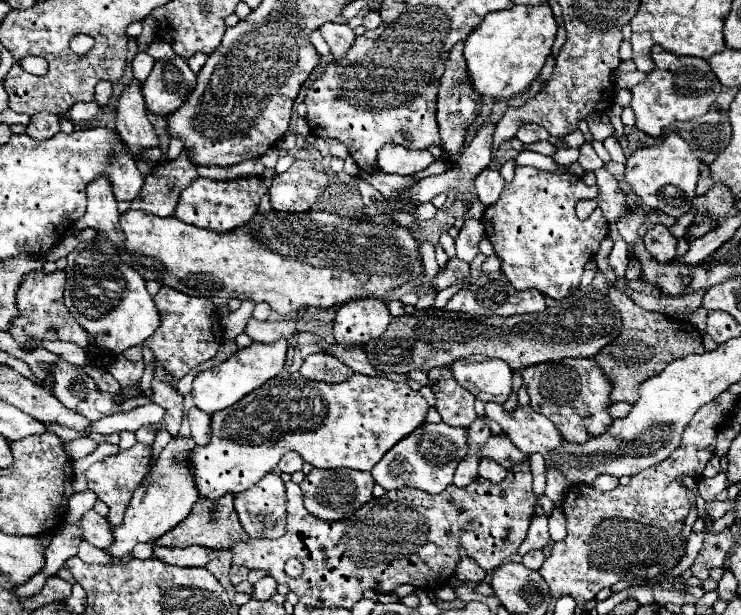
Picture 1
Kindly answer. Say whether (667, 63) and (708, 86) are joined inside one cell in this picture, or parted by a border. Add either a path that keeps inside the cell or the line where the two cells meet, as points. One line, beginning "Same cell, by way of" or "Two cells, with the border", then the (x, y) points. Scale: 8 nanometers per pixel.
Same cell, by way of (686, 74)

